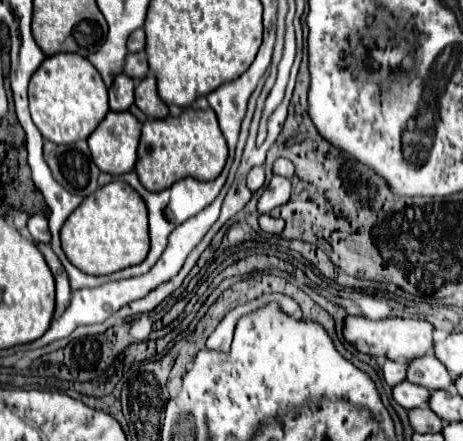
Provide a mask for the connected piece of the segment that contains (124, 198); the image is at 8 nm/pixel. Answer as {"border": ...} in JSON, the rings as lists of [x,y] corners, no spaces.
{"border":[[[117,180],[83,200],[61,228],[61,244],[73,266],[85,274],[111,274],[141,264],[149,252],[147,208],[141,196],[125,182]]]}

